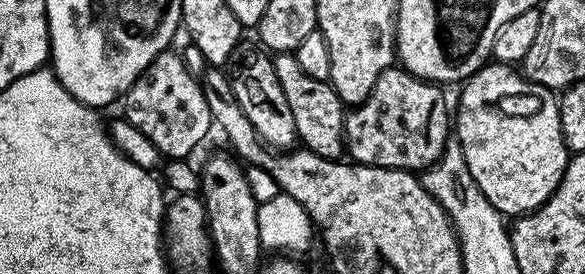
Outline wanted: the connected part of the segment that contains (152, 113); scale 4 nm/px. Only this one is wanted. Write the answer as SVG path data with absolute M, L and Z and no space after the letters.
M166 50L135 78L133 85L123 97L125 112L123 119L131 122L135 130L147 134L151 142L160 150L162 157L172 160L185 160L200 146L214 127L213 115L207 106L207 98L201 89L201 81L185 64L180 51Z

